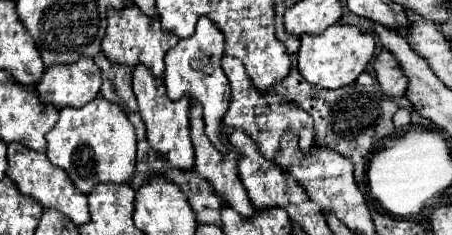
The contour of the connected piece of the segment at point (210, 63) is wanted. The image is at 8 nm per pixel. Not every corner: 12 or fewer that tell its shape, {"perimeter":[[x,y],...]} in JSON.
{"perimeter":[[207,16],[165,56],[171,100],[203,106],[205,132],[221,144],[229,80],[223,32]]}

